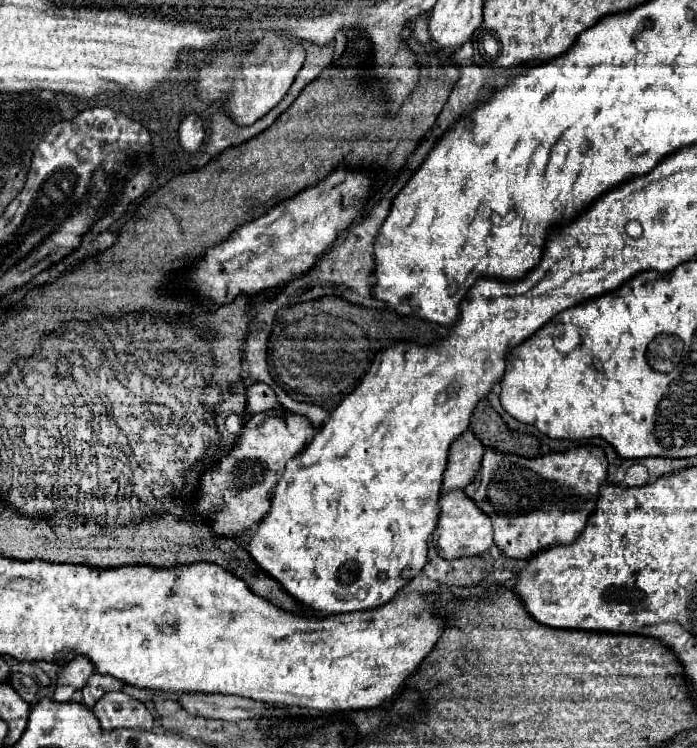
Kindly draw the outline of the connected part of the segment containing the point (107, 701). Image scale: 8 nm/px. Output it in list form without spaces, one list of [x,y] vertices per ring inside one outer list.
[[[117,691],[117,693],[105,693],[97,705],[93,707],[95,717],[99,719],[99,725],[103,731],[113,729],[145,729],[149,731],[153,727],[153,715],[151,711],[137,699]]]

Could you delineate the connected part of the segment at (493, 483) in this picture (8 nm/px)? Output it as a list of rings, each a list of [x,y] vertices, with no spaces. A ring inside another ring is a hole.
[[[583,445],[583,447],[561,451],[561,453],[547,453],[547,455],[539,455],[533,459],[485,449],[481,467],[475,479],[465,487],[465,493],[493,521],[495,545],[507,557],[529,559],[545,547],[567,545],[579,537],[589,515],[595,511],[597,493],[605,479],[607,479],[607,459],[605,459],[603,449],[595,445]]]

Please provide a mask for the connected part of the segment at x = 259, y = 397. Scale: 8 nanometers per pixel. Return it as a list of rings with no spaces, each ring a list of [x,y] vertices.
[[[253,383],[247,387],[247,413],[259,413],[275,409],[279,403],[275,399],[275,393],[271,393],[271,387],[265,383]]]

